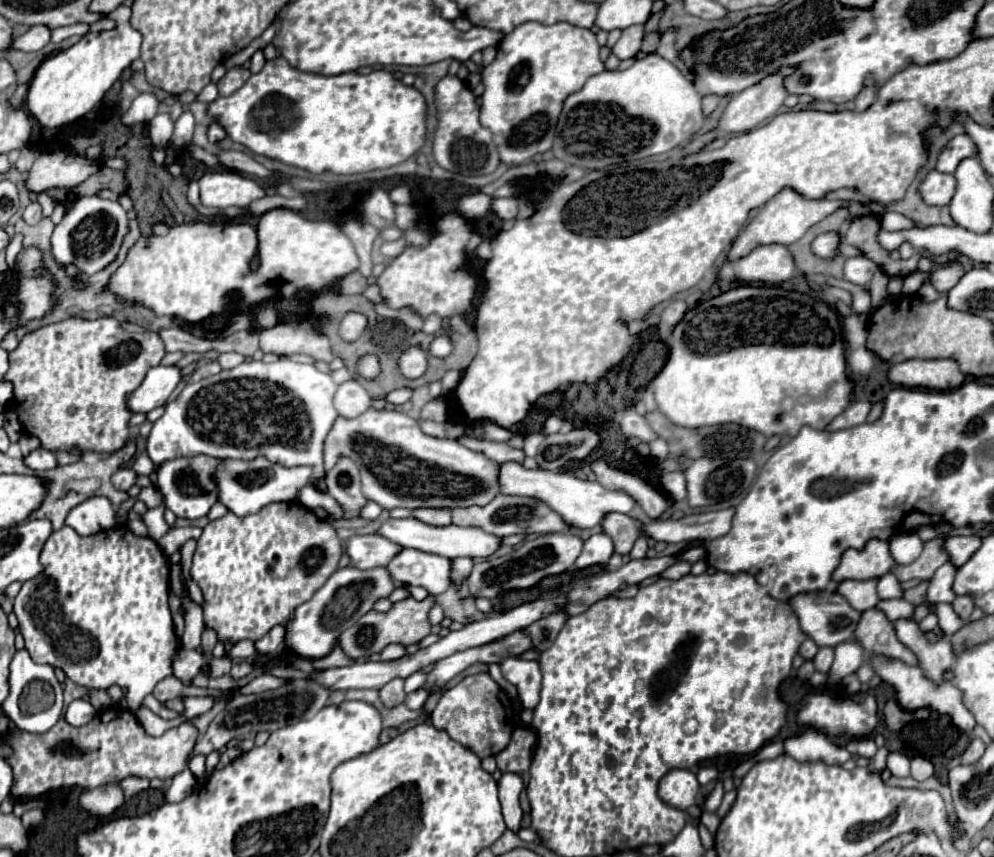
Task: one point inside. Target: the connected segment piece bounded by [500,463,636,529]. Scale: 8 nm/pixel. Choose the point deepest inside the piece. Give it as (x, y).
(581, 503)

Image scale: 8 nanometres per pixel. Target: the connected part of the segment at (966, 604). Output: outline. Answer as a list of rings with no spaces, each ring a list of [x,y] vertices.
[[[956,597],[954,599],[954,603],[952,603],[952,609],[956,611],[956,615],[964,621],[964,623],[968,623],[970,621],[970,613],[972,613],[972,609],[974,609],[974,601],[970,599],[970,597]]]

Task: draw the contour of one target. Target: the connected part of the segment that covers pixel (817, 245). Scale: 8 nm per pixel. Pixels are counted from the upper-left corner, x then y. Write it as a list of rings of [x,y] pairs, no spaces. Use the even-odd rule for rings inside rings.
[[[826,231],[820,233],[814,241],[812,241],[812,253],[820,259],[834,259],[836,257],[836,249],[840,247],[842,237],[836,231]]]

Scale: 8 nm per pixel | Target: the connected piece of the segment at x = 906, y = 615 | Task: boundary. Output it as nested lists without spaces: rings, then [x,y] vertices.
[[[904,597],[900,599],[886,599],[886,601],[880,601],[876,605],[876,609],[880,609],[888,621],[898,621],[898,619],[914,619],[914,605],[910,601],[906,601]]]

